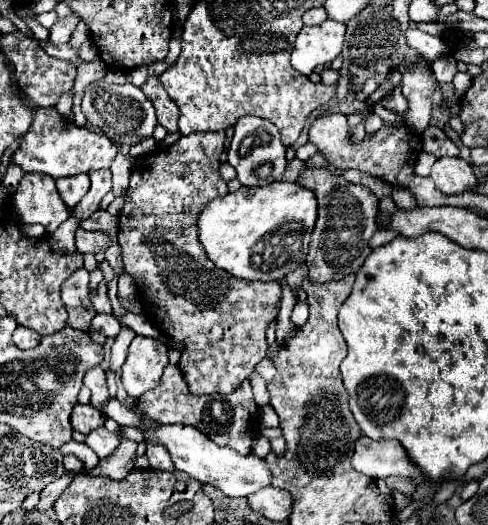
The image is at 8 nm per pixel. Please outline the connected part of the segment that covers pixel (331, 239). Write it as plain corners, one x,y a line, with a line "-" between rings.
305,166
297,178
297,184
311,188
319,202
317,224
311,234
307,254
307,268
311,282
323,284
355,274
365,262
365,258
371,254
369,240
377,230
379,198
367,186
347,182
343,180
343,176
317,166

